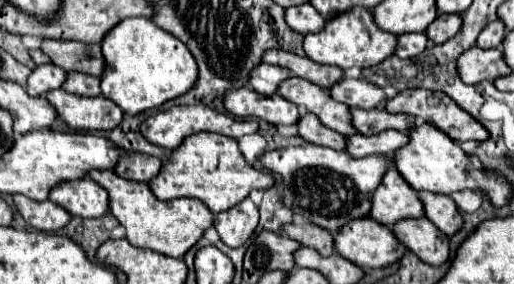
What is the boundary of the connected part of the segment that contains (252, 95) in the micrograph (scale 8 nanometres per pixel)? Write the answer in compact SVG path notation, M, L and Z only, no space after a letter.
M247 87L227 91L225 109L235 117L259 117L275 125L291 125L299 119L295 103L279 97L277 93L273 97L261 97L261 93L251 91Z

